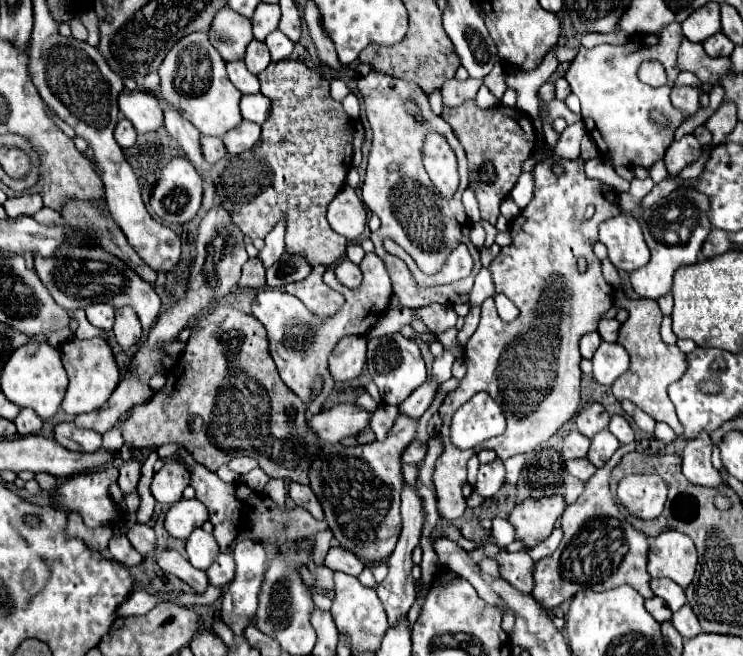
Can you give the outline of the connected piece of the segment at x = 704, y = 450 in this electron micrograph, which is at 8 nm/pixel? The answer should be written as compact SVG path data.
M700 431L698 437L688 439L682 455L682 473L690 483L722 489L722 475L714 465L710 463L712 453L712 441L706 431Z

